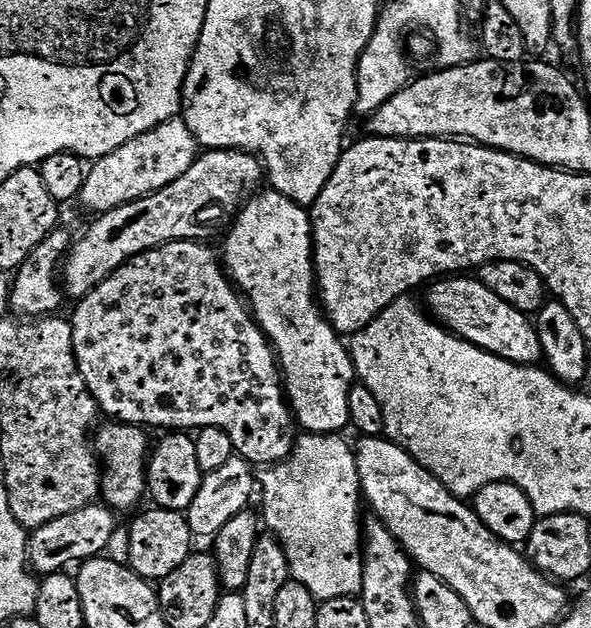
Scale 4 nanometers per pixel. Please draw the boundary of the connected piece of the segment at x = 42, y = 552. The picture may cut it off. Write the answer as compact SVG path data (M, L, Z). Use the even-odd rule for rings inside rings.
M92 503L32 530L28 536L28 562L32 570L39 575L58 573L66 570L71 563L75 565L102 556L115 535L115 517L113 509L101 503Z

